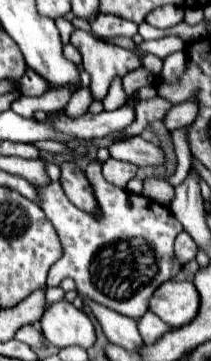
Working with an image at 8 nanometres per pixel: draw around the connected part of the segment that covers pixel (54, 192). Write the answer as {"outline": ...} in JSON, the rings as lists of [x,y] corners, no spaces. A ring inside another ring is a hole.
{"outline":[[[98,161],[86,167],[86,177],[102,207],[100,219],[72,205],[64,197],[60,183],[50,183],[48,187],[38,189],[42,197],[40,207],[58,231],[64,247],[64,255],[48,273],[50,287],[60,285],[64,277],[72,277],[78,291],[88,299],[110,307],[120,315],[140,319],[148,311],[152,293],[164,281],[174,279],[182,269],[174,257],[174,239],[182,231],[182,225],[168,207],[108,183],[102,177],[102,165]]]}

